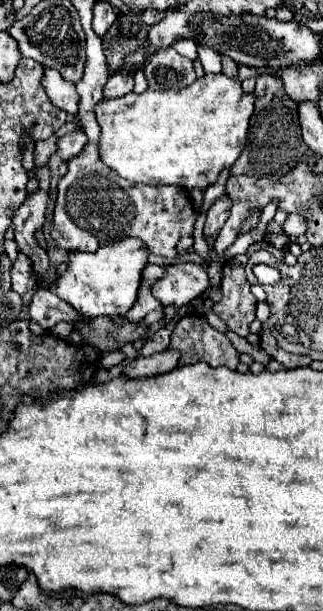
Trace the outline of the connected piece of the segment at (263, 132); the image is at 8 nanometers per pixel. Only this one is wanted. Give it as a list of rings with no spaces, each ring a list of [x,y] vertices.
[[[261,74],[257,78],[255,96],[257,96],[257,102],[249,124],[247,146],[239,156],[239,160],[233,164],[231,176],[243,174],[243,176],[257,176],[257,178],[263,178],[263,176],[279,178],[291,172],[297,162],[305,160],[305,152],[307,152],[307,144],[301,138],[297,104],[285,94],[285,88],[279,76],[273,76],[273,74]]]

